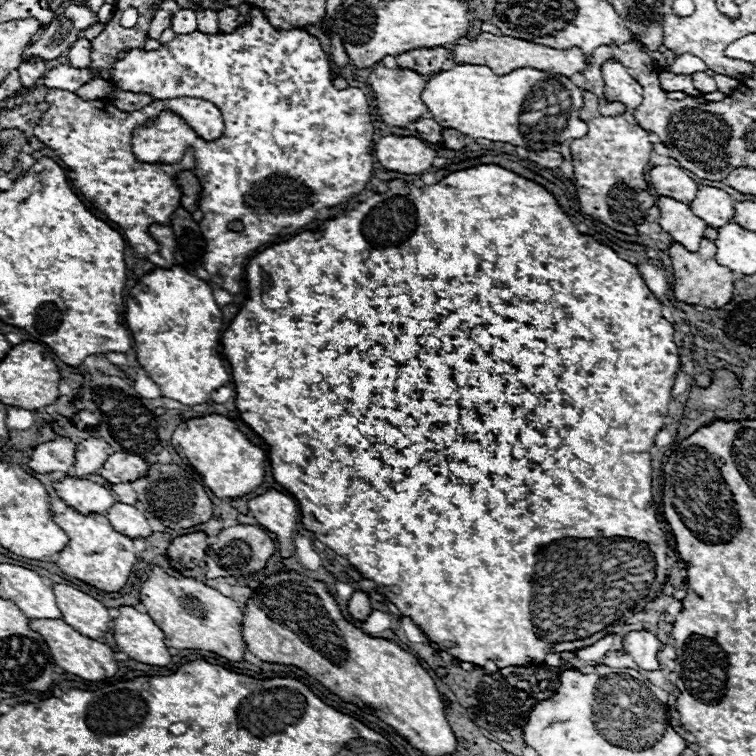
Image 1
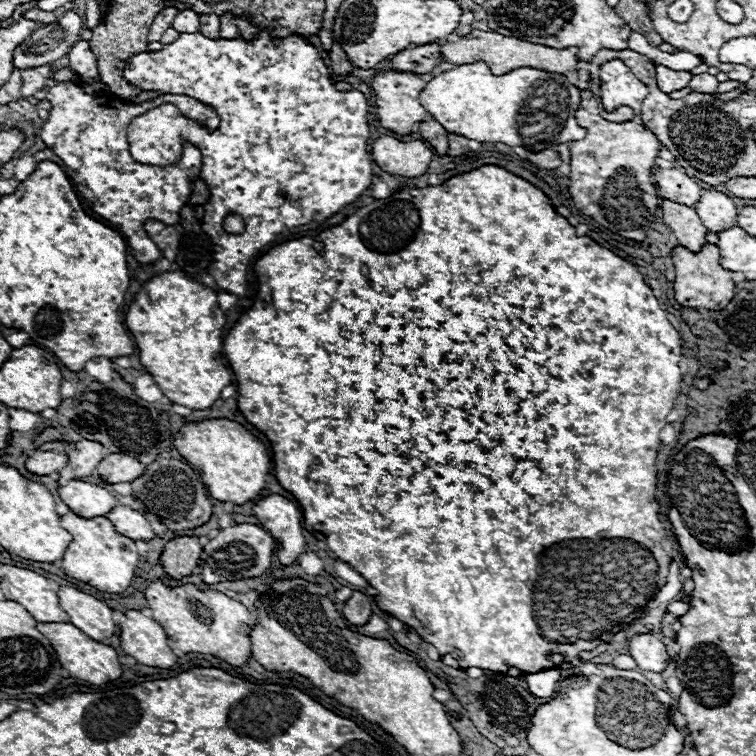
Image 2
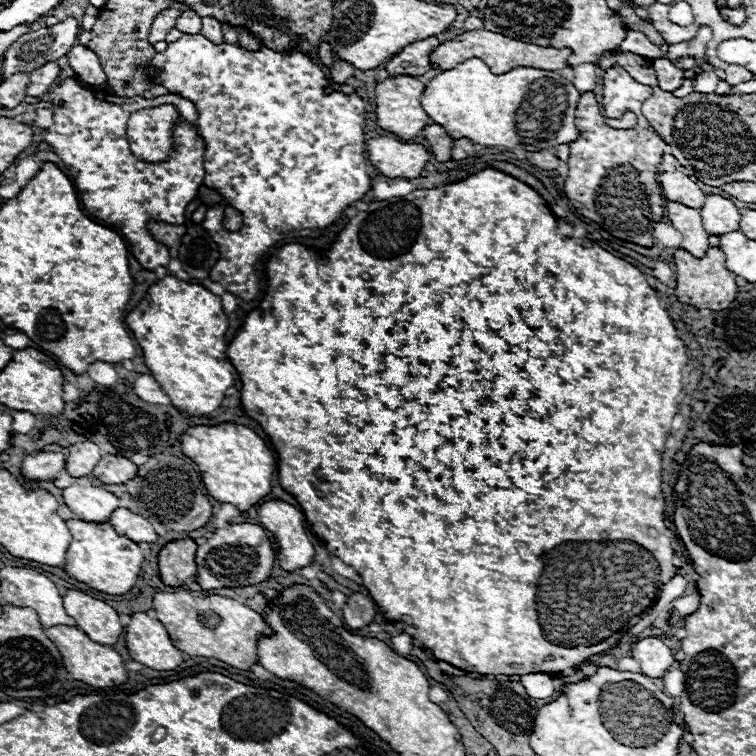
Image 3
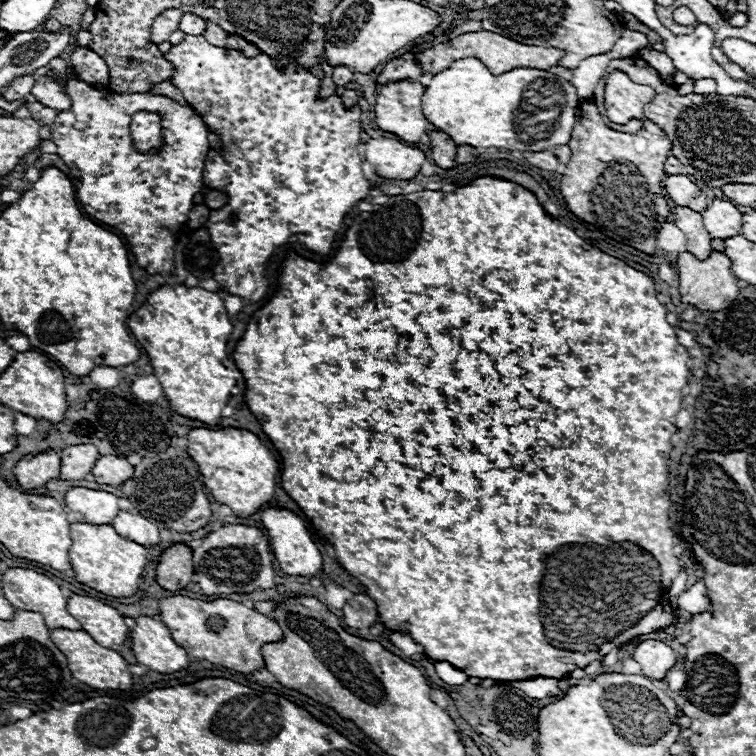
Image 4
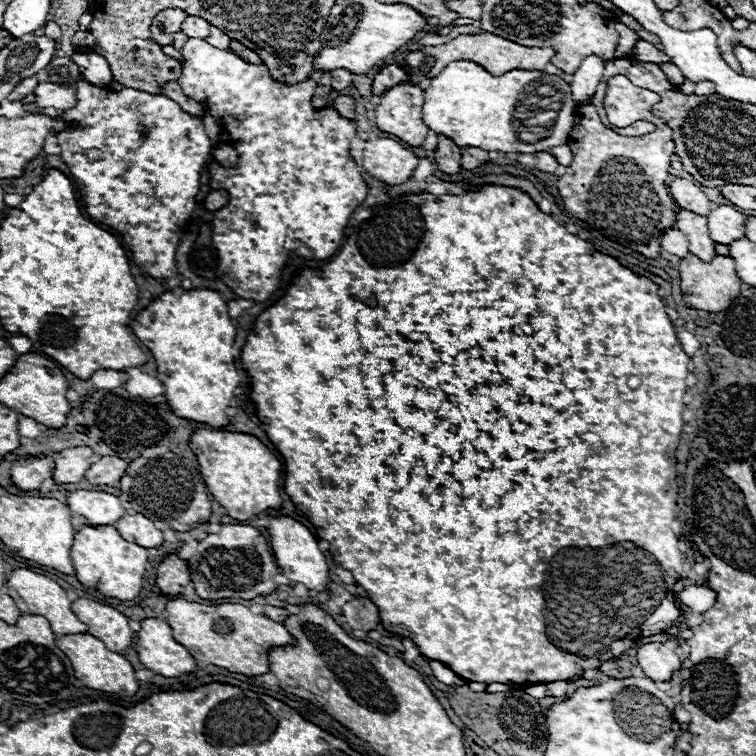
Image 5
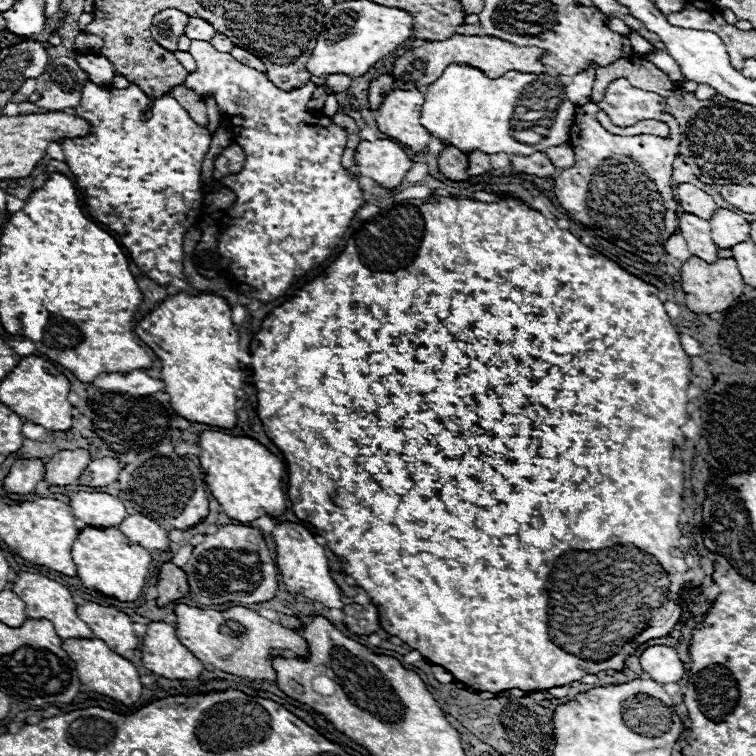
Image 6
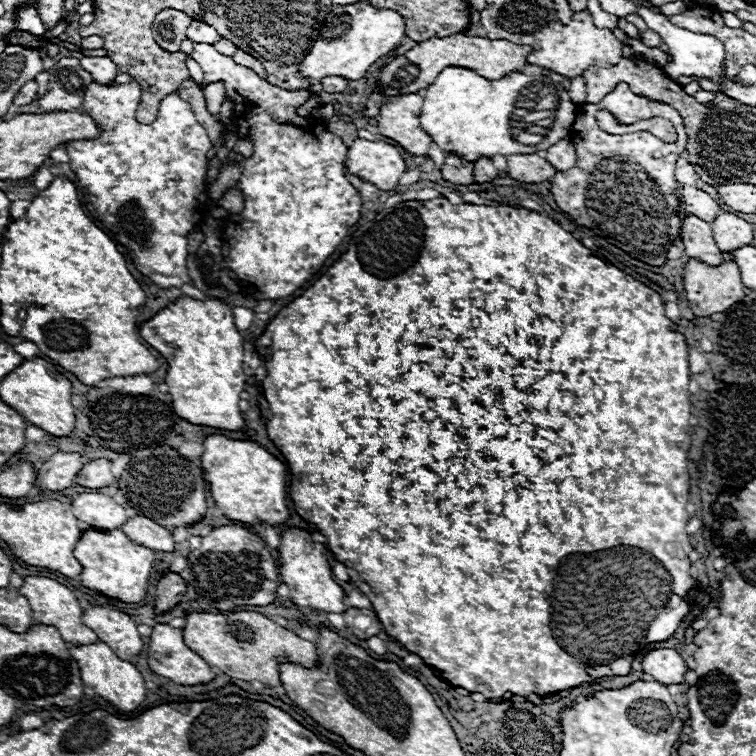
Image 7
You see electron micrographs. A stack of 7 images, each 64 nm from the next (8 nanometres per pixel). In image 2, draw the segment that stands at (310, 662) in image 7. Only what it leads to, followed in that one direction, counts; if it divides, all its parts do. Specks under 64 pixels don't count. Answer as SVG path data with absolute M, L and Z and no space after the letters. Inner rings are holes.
M160 580L152 582L144 596L148 598L148 608L154 612L154 620L166 630L170 648L212 654L232 666L246 666L252 658L250 630L256 626L258 616L238 600L232 600L214 590L198 590L192 584L166 588Z

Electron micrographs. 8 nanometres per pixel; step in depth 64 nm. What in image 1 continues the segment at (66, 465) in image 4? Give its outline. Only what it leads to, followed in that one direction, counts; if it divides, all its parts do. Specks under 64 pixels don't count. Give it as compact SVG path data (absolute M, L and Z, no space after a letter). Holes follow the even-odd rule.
M88 438L80 440L76 444L76 454L74 454L74 468L78 476L94 474L104 460L108 458L108 444L100 438Z

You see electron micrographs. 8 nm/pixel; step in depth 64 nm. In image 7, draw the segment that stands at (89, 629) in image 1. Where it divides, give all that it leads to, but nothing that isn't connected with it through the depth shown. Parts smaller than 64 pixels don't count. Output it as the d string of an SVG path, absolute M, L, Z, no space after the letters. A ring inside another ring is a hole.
M92 606L90 610L84 610L82 620L120 658L136 662L138 654L144 648L144 642L142 642L142 636L138 632L134 620L128 614L118 612L118 610L110 610L110 608Z

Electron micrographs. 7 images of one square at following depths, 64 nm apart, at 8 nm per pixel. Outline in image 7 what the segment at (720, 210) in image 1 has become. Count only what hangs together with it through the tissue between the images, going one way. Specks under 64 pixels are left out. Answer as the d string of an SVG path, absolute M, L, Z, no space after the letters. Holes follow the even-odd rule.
M722 212L712 222L712 232L714 232L716 246L722 252L734 252L736 248L742 248L744 244L752 244L752 238L754 238L752 224L748 224L746 220L730 212Z

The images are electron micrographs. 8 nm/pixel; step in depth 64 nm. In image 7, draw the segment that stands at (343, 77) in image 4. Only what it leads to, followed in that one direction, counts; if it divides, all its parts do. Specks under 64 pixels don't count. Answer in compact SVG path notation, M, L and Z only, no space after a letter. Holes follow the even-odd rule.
M328 76L328 78L322 80L322 88L324 88L326 92L330 92L330 94L334 94L334 92L344 92L346 86L348 86L348 80L344 80L344 78L340 78L340 76Z

